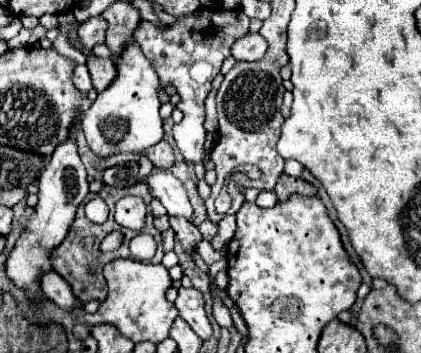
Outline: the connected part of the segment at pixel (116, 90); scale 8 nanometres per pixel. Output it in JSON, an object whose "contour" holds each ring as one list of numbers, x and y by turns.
{"contour":[[133,38,127,40,123,52,113,56,113,64,117,70,117,78,113,78,113,82,97,94,95,102,81,120,87,144,99,158,139,152,155,146,163,138,163,120,159,116,161,82,151,62,141,54,141,48,137,48]]}

